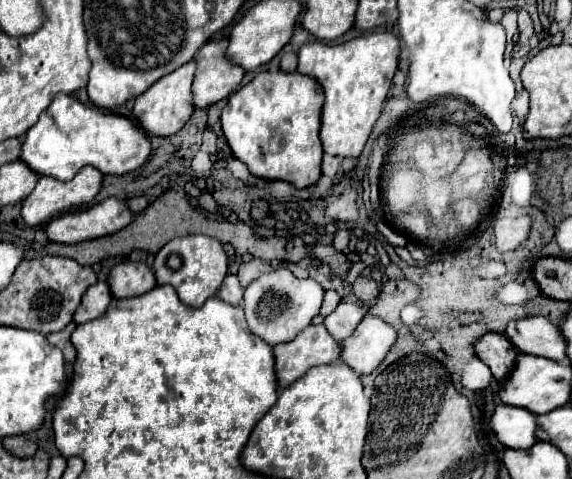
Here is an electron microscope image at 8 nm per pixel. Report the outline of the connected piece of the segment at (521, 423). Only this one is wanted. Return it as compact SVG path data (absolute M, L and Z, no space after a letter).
M498 405L490 427L494 429L498 441L510 449L530 449L534 443L538 443L536 415L528 409Z

